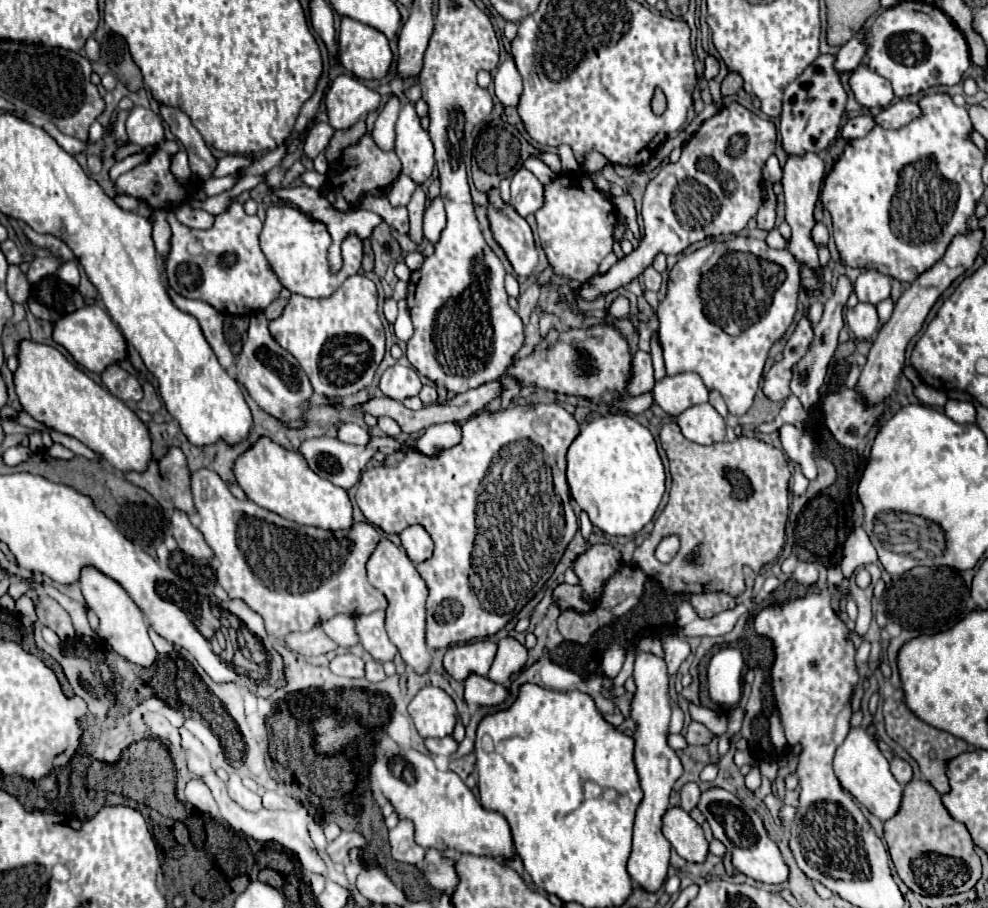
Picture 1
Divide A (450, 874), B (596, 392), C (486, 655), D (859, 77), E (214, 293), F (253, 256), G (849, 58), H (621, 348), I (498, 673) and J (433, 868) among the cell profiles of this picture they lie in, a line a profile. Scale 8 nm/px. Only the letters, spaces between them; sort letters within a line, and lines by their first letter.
A J
B H
C
D
E F
G
I

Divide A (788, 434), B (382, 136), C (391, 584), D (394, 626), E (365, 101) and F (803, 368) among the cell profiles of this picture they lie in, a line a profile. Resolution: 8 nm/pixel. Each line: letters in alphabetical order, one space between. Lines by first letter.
A
B
C D
E
F

